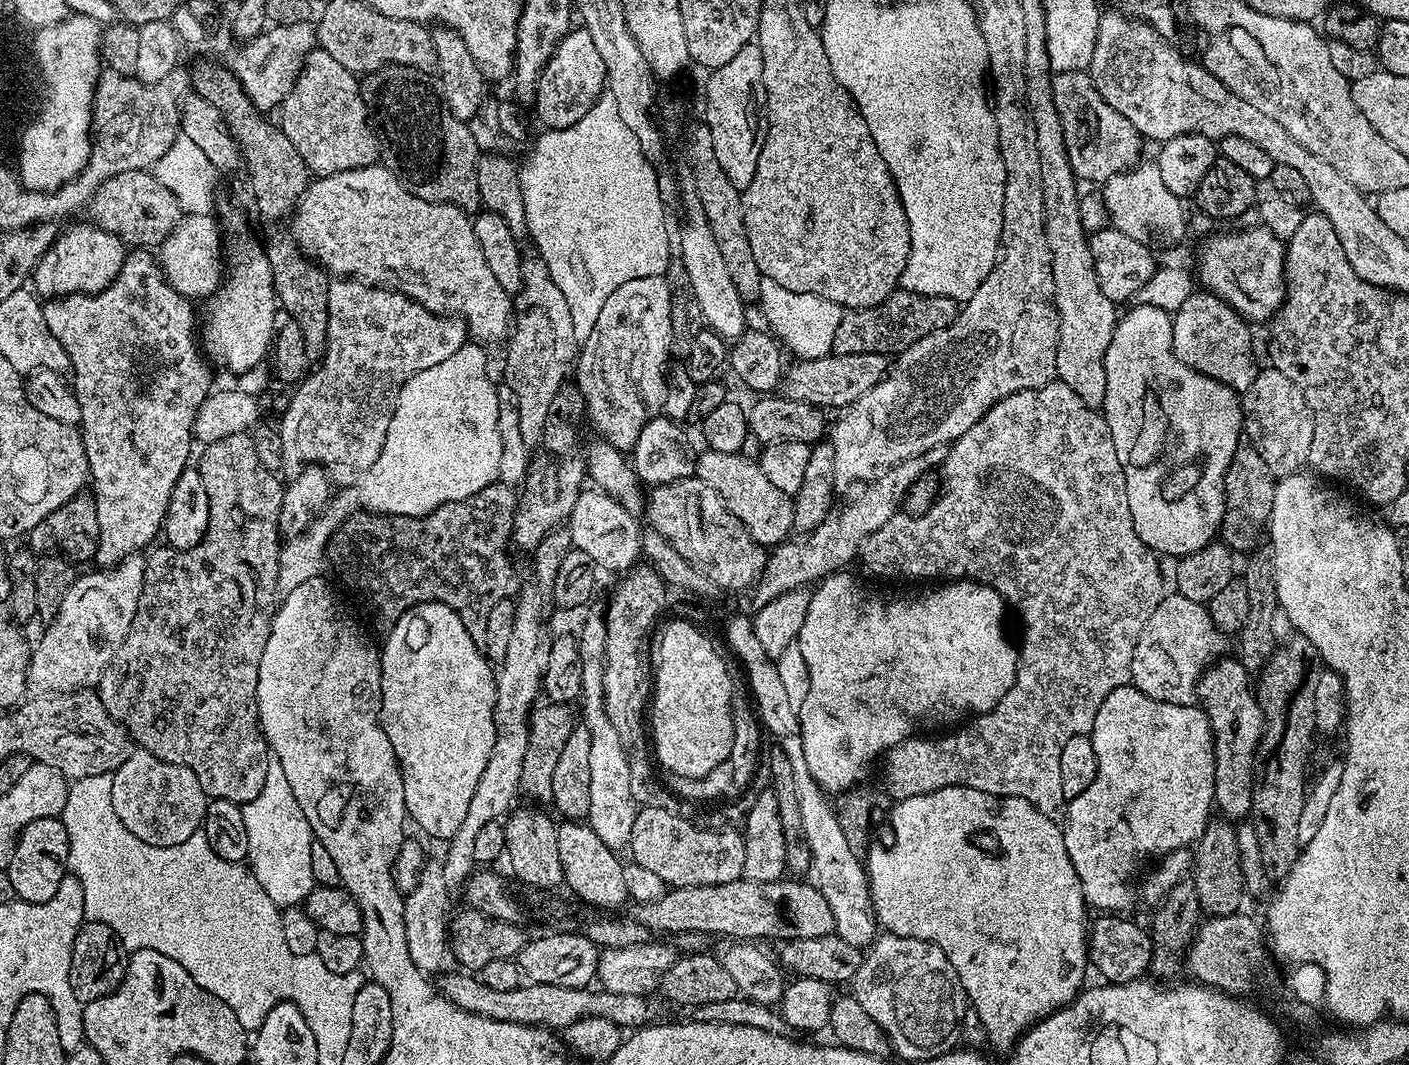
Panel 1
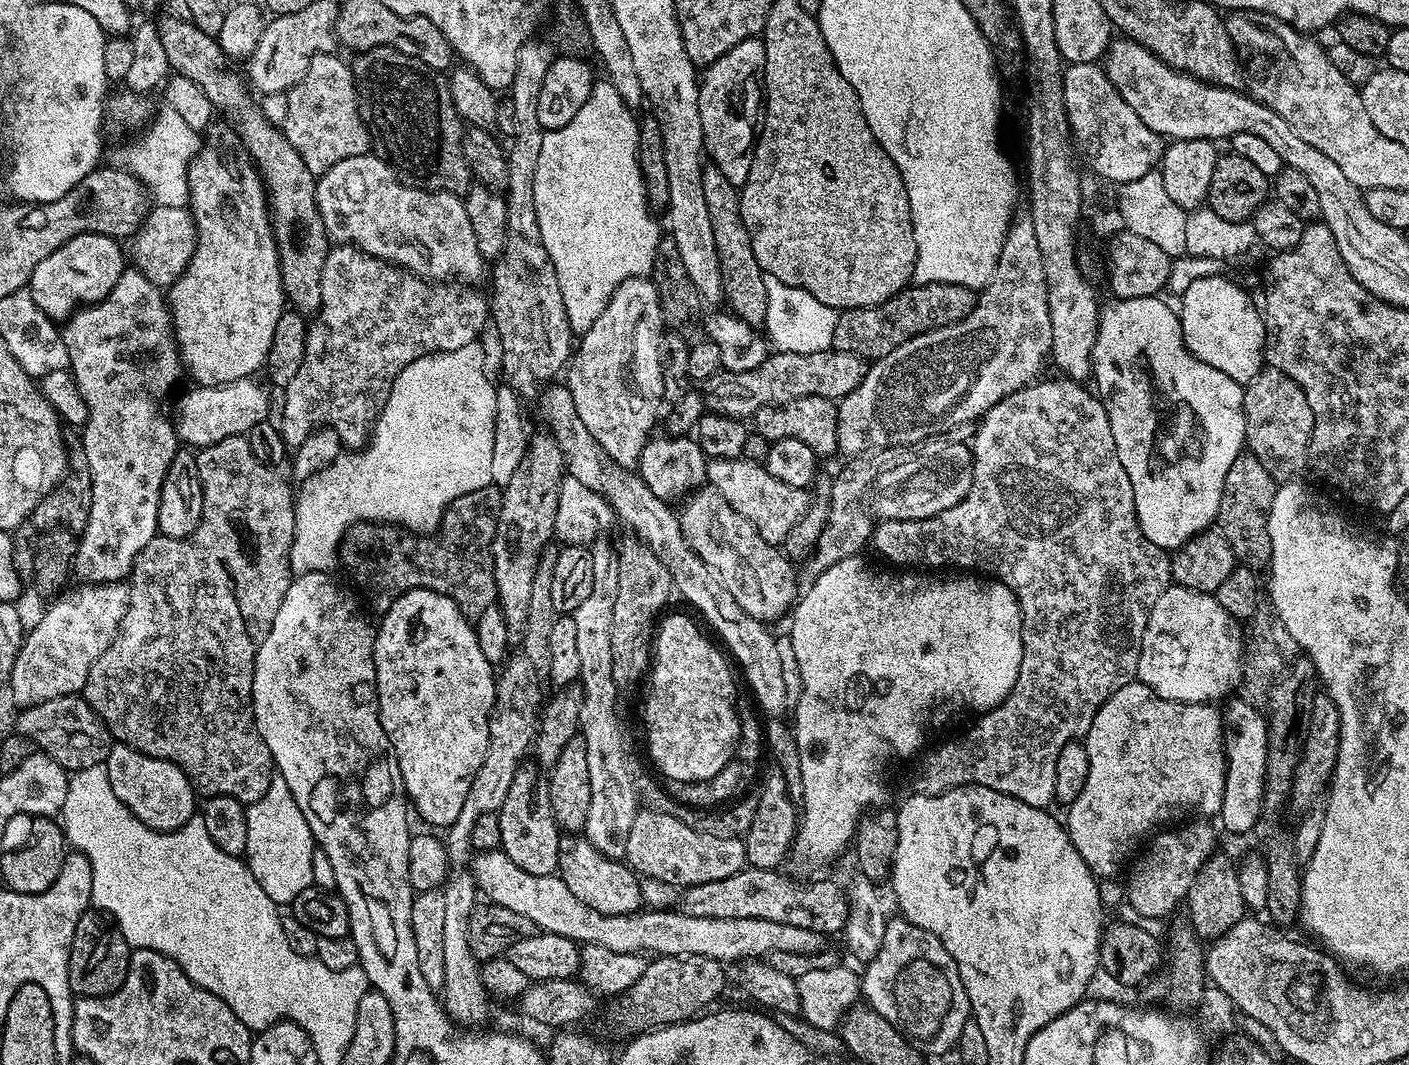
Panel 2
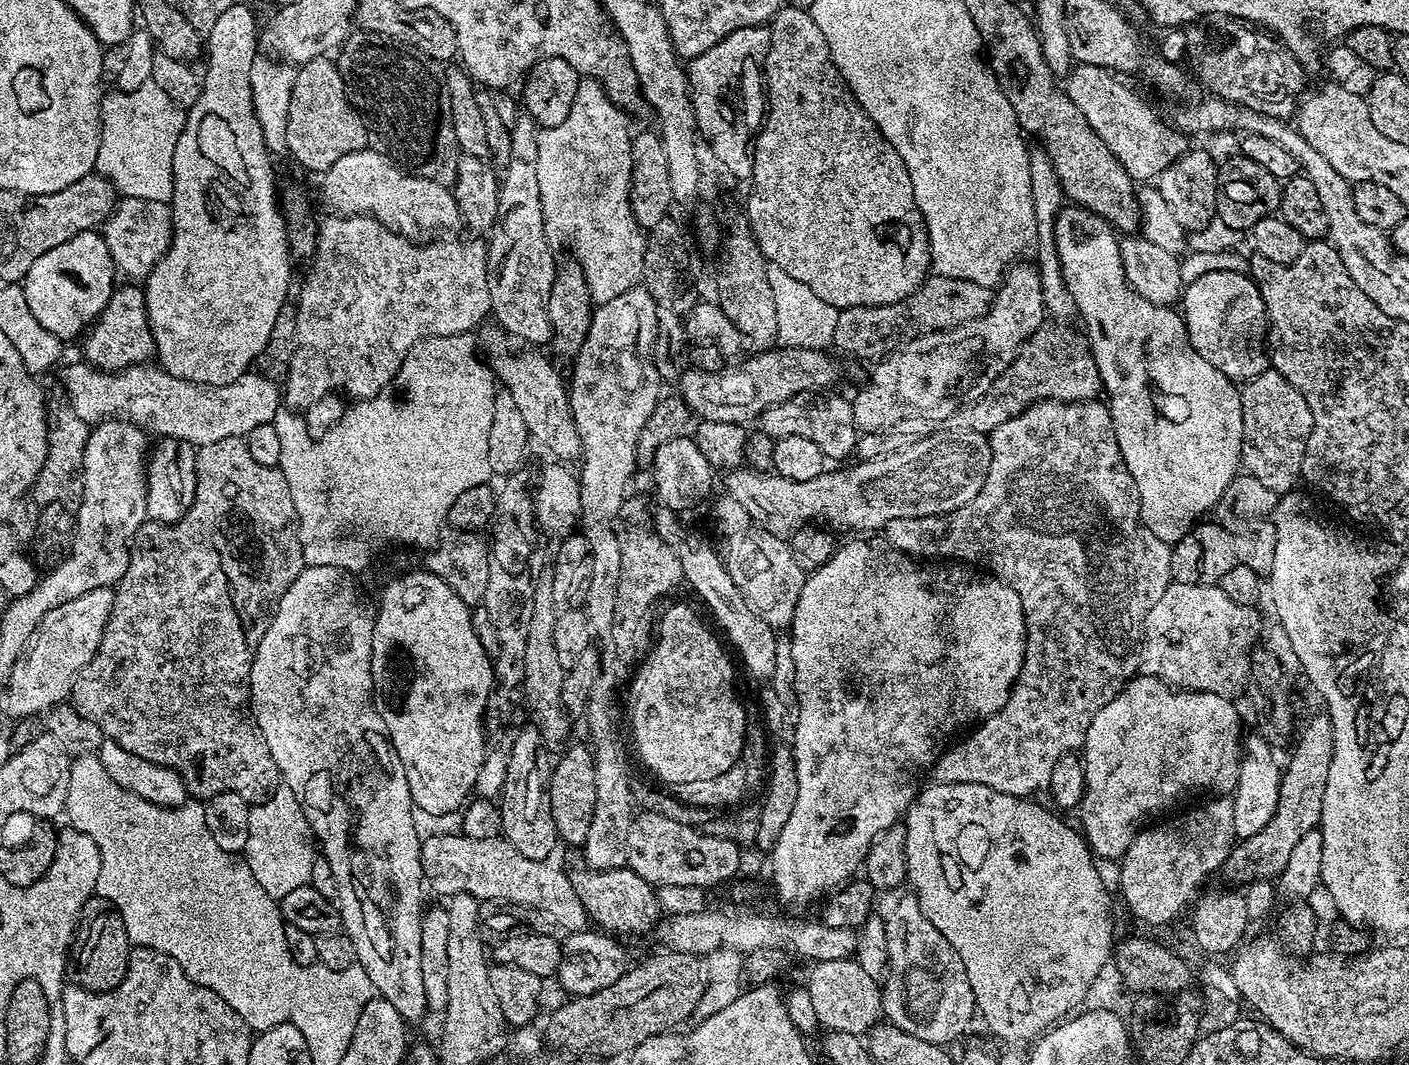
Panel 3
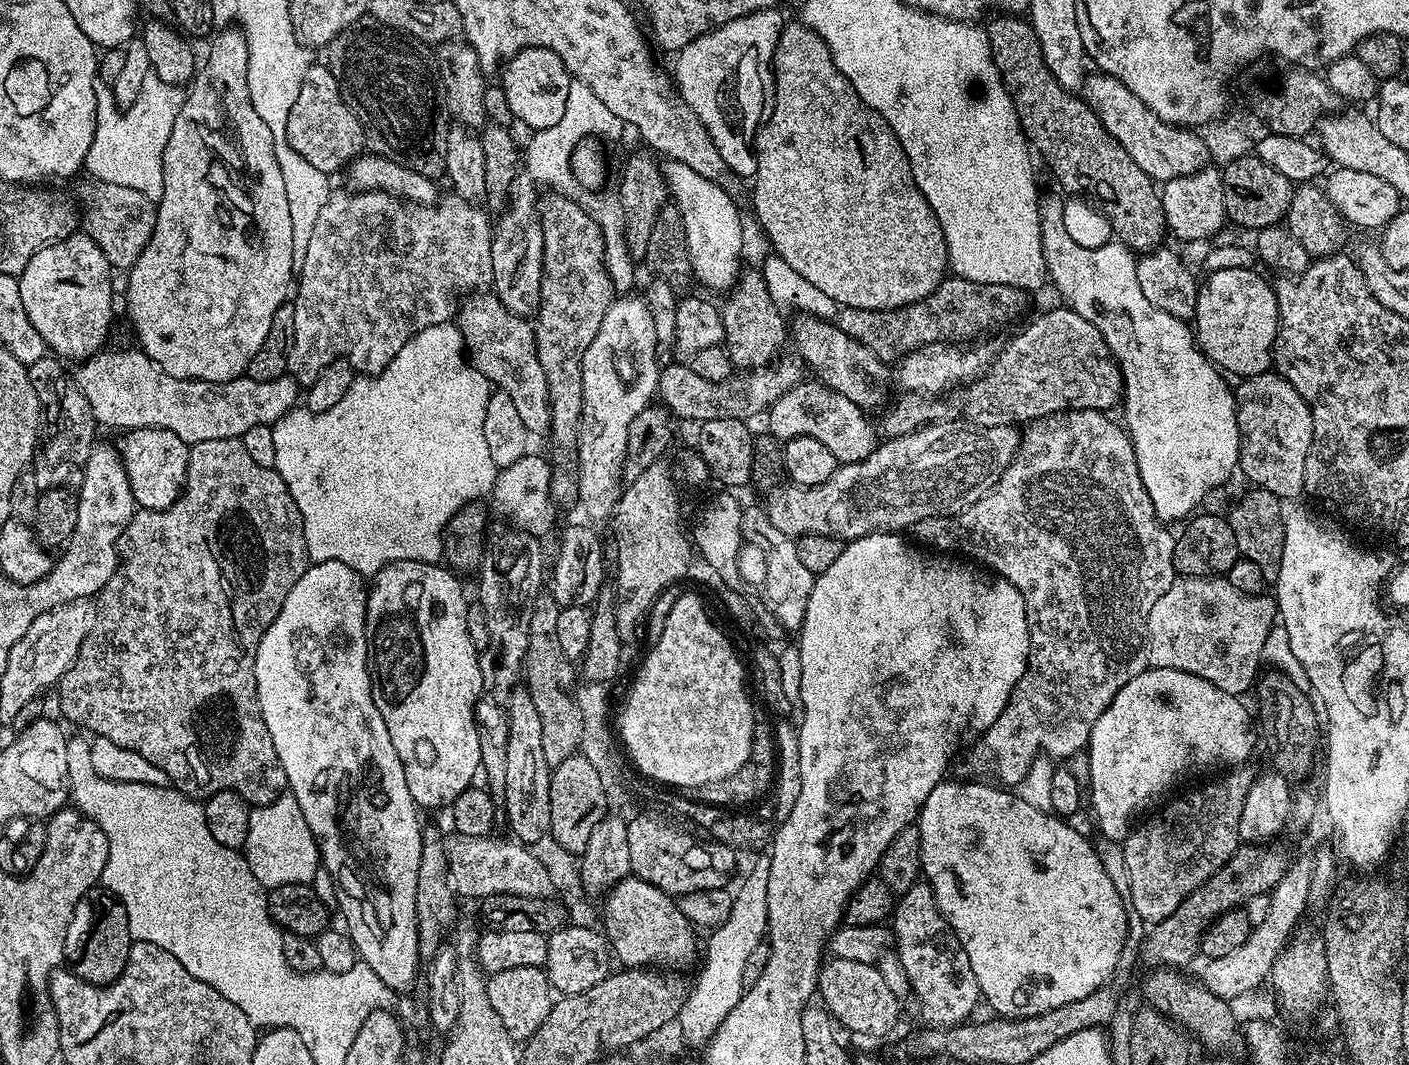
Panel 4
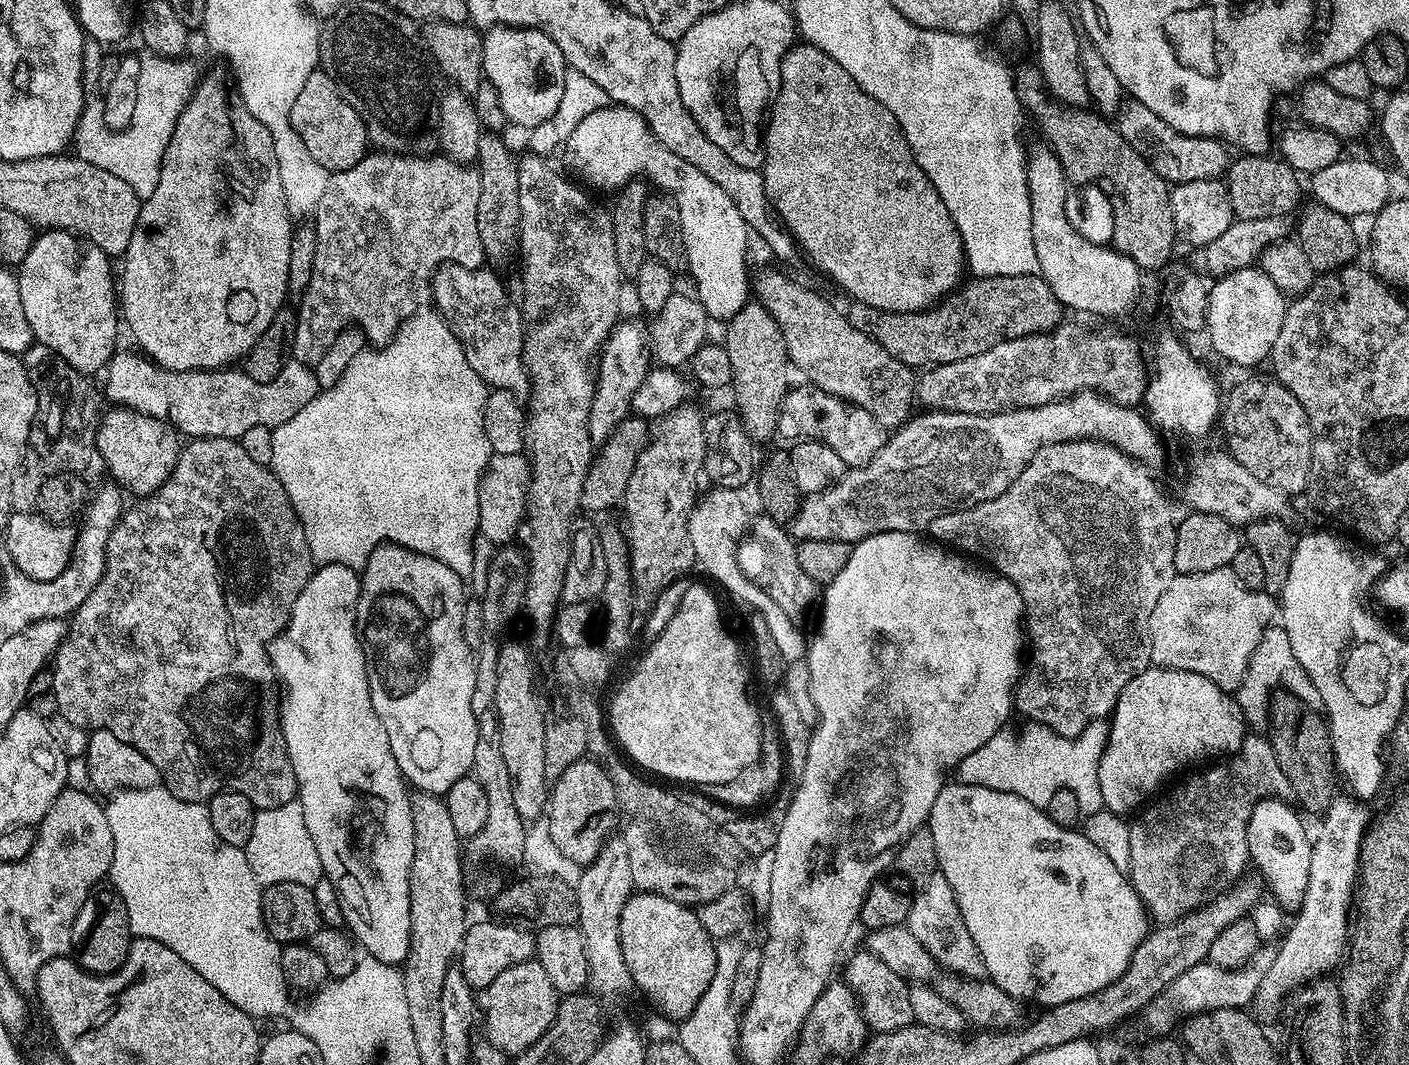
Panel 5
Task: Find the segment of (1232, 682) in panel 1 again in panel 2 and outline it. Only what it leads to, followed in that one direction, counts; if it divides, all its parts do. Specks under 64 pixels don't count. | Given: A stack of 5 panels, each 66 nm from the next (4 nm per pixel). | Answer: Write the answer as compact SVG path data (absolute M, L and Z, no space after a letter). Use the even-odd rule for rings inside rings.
M1229 699L1228 709L1223 709L1224 753L1228 759L1226 786L1222 794L1219 823L1228 832L1248 832L1264 812L1264 779L1268 761L1268 721L1265 713L1247 699Z

